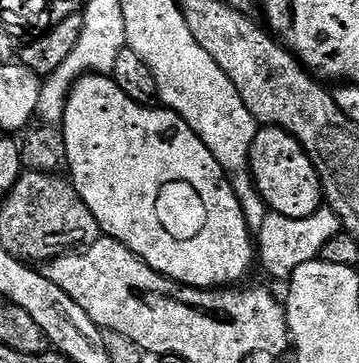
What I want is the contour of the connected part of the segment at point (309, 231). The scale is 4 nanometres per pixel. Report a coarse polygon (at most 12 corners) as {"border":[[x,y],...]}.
{"border":[[327,206],[313,216],[267,213],[256,252],[287,281],[342,232]]}

